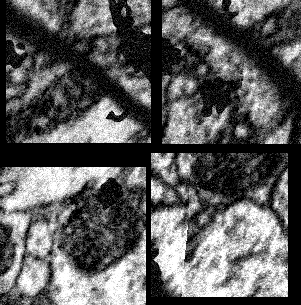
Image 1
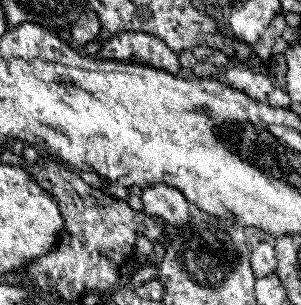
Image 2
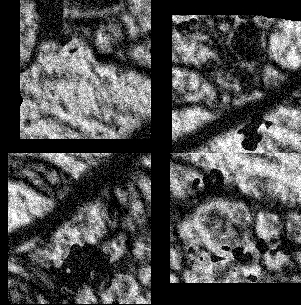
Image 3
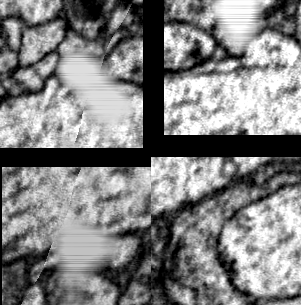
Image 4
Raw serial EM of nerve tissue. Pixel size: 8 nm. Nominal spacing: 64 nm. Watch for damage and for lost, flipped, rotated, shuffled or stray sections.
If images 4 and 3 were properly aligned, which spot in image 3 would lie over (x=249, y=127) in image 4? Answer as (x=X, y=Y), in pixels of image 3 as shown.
(x=85, y=158)

